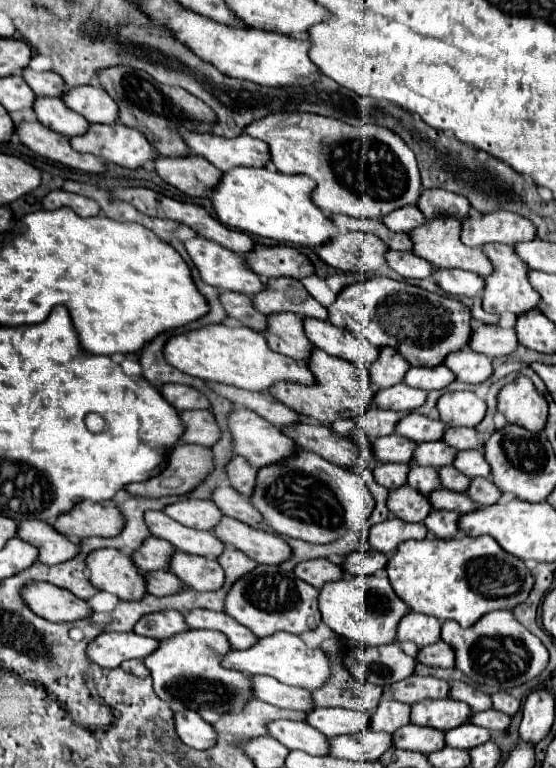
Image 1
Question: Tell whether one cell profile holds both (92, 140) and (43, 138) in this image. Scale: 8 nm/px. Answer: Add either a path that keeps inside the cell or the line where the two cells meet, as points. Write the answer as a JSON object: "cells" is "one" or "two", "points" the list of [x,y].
{"cells":"two","points":[[70,138],[71,145],[75,148],[75,151],[96,155],[97,157],[99,157],[99,159],[102,159],[107,164]]}

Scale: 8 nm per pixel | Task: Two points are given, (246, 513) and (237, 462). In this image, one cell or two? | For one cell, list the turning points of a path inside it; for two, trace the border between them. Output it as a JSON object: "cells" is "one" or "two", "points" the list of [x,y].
{"cells":"two","points":[[226,482],[231,487],[233,487],[233,489],[236,489],[237,491],[239,491],[239,493],[242,493],[245,497],[250,498]]}

